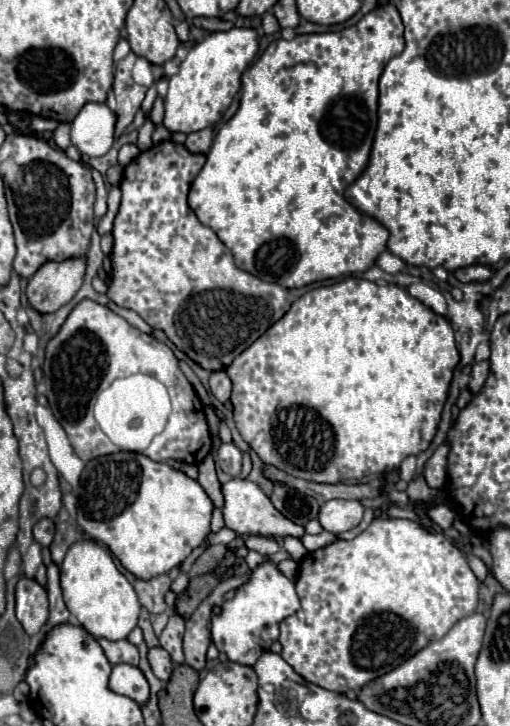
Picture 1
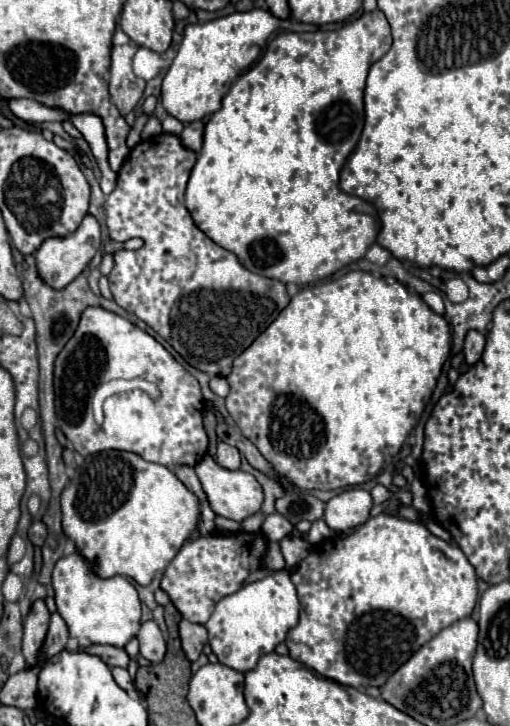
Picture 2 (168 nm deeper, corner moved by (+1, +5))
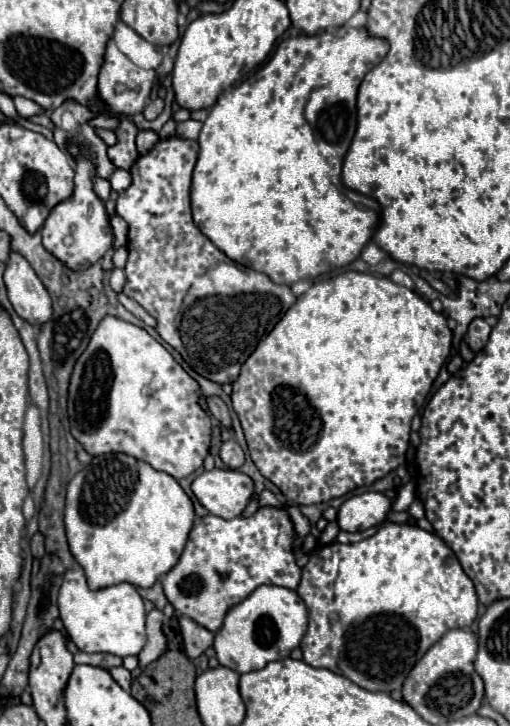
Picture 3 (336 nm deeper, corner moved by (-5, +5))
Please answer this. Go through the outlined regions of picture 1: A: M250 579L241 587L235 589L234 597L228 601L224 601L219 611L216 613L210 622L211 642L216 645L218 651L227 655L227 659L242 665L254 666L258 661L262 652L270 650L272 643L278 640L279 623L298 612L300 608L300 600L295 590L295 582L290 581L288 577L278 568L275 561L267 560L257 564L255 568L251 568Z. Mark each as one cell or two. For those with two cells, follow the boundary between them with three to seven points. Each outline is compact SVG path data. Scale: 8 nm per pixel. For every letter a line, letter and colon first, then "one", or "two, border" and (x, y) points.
A: one

